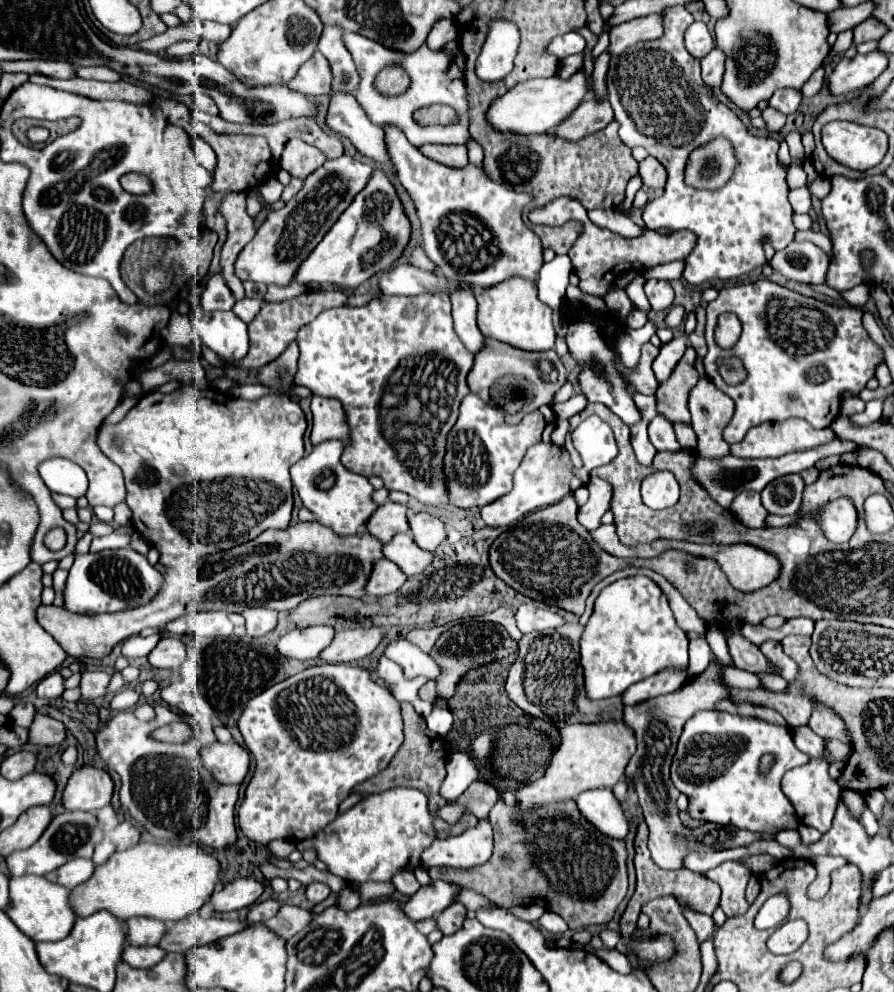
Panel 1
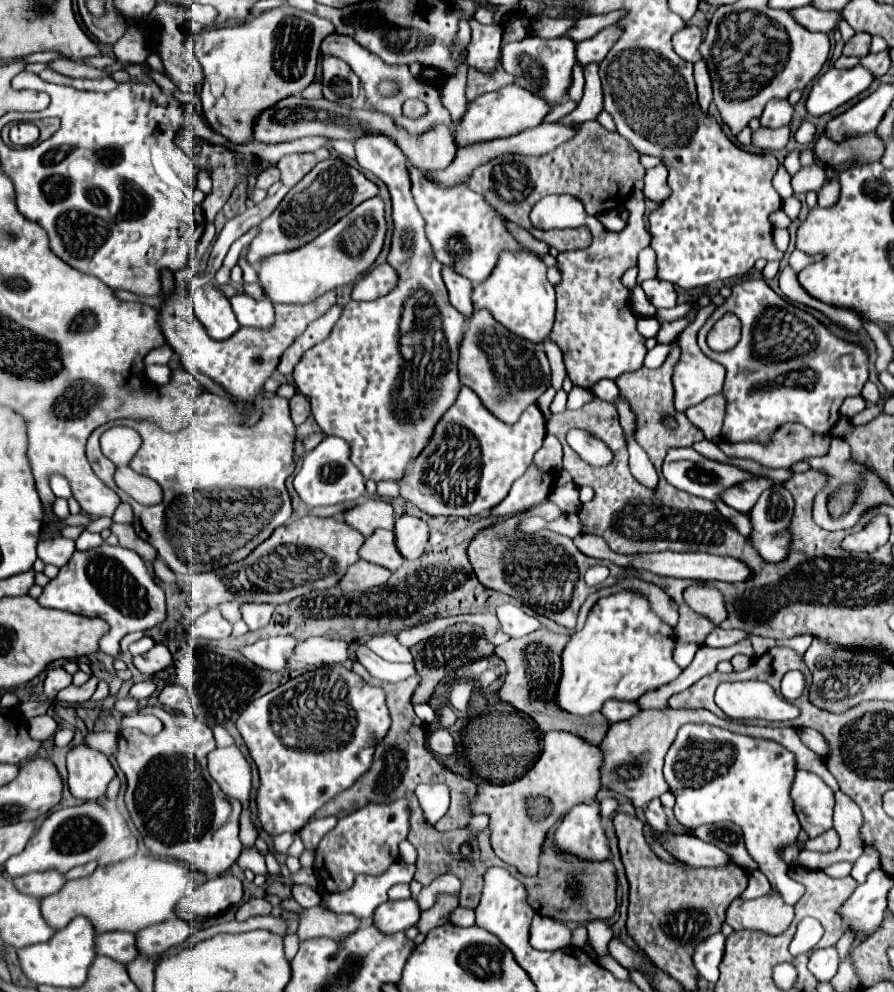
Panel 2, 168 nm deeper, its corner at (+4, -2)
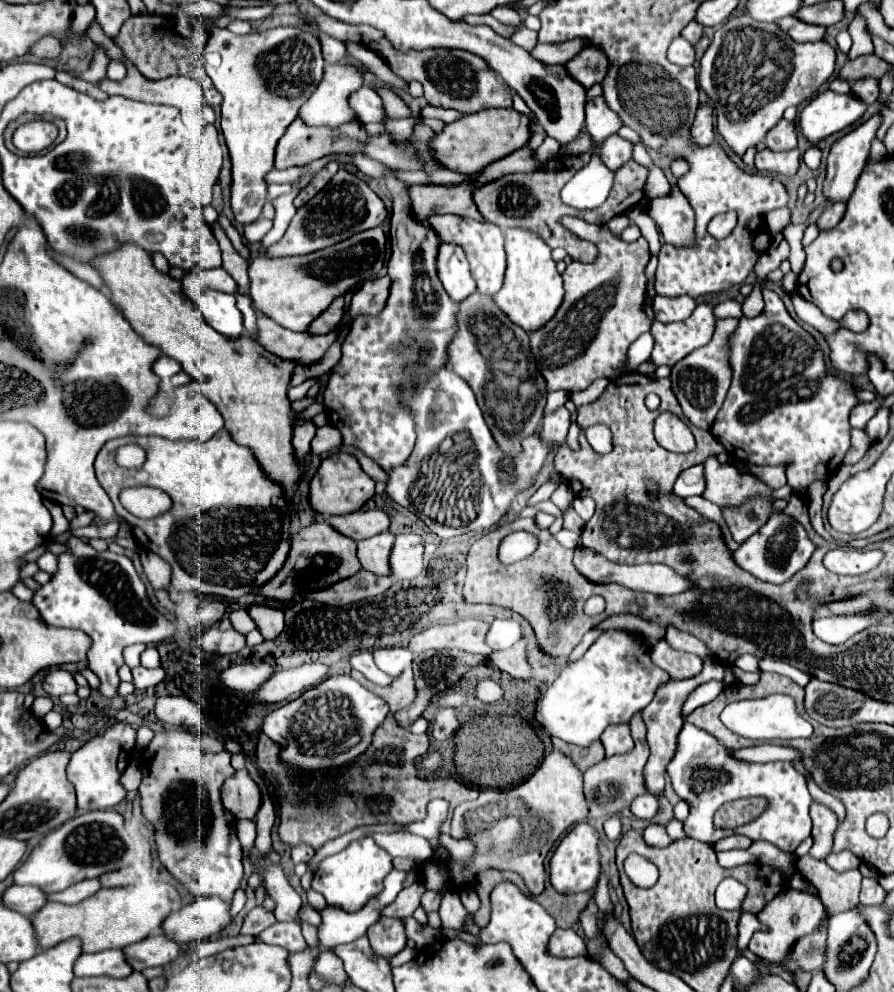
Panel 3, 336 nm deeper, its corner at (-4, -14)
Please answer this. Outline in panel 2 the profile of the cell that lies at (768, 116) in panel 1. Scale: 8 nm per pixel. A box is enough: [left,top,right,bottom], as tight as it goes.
[752,126,790,150]

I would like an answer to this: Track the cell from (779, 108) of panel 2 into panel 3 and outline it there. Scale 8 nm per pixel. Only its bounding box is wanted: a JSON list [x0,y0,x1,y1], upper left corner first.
[766,120,798,152]

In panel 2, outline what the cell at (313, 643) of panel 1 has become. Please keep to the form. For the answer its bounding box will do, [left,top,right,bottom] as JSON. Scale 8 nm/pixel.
[240,636,298,670]

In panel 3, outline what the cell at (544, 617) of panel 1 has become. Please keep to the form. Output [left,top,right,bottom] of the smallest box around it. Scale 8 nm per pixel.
[486,620,522,650]

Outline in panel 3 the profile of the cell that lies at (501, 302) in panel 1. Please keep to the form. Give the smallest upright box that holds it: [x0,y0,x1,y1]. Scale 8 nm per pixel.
[494,230,564,332]

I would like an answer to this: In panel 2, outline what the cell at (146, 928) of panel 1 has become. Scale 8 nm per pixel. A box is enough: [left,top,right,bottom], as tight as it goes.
[96,932,138,964]

